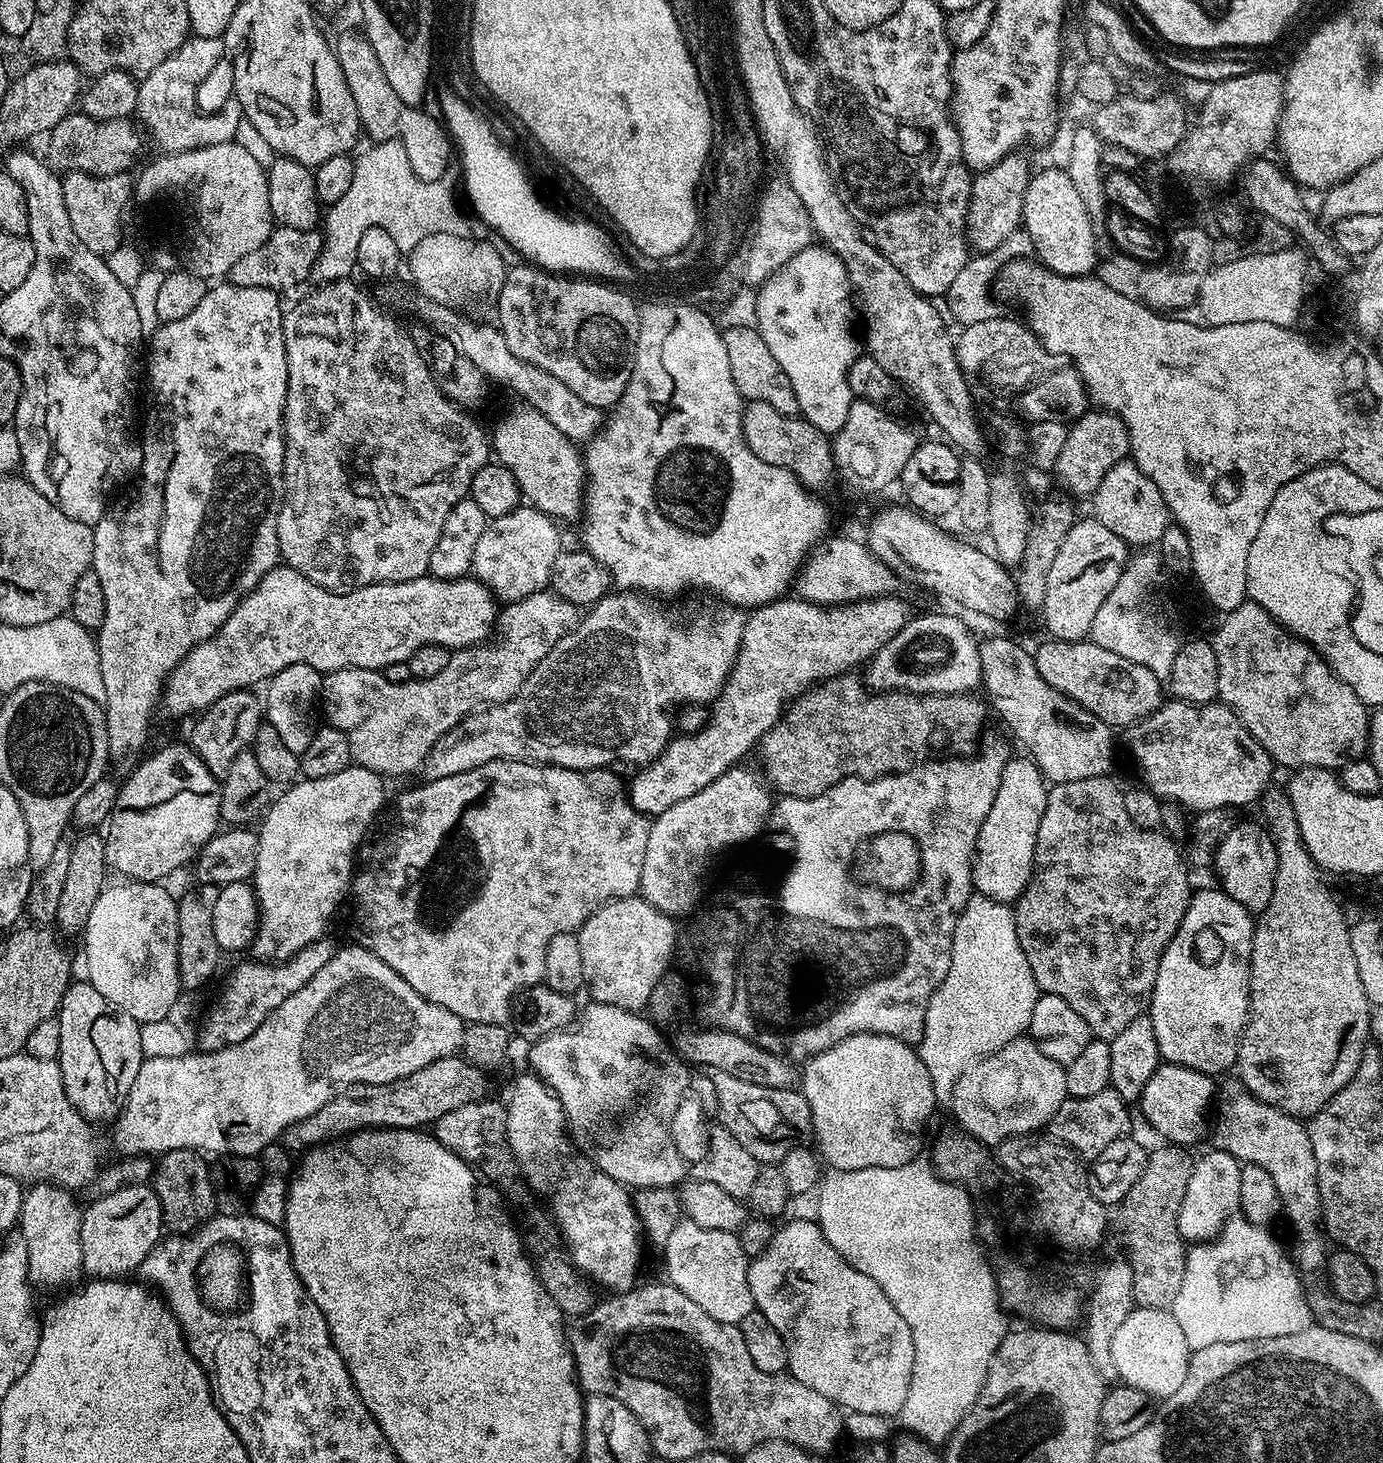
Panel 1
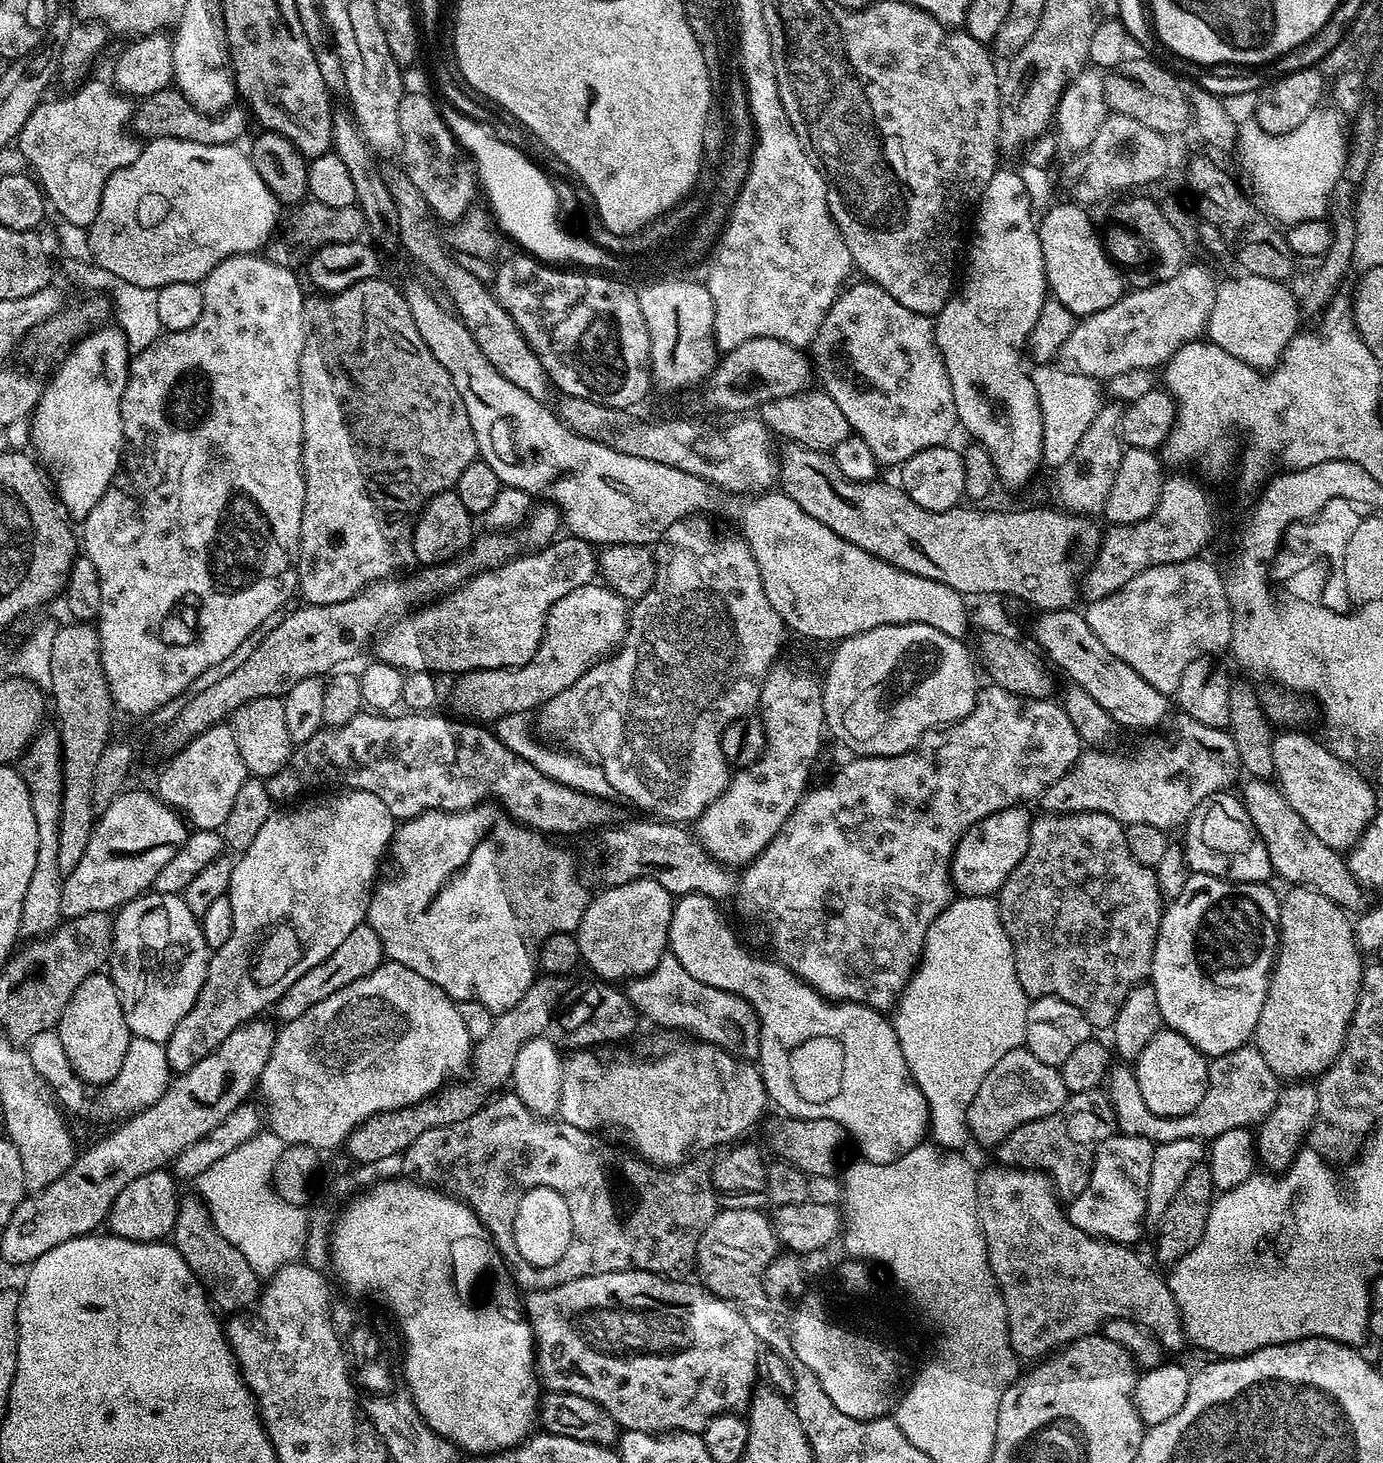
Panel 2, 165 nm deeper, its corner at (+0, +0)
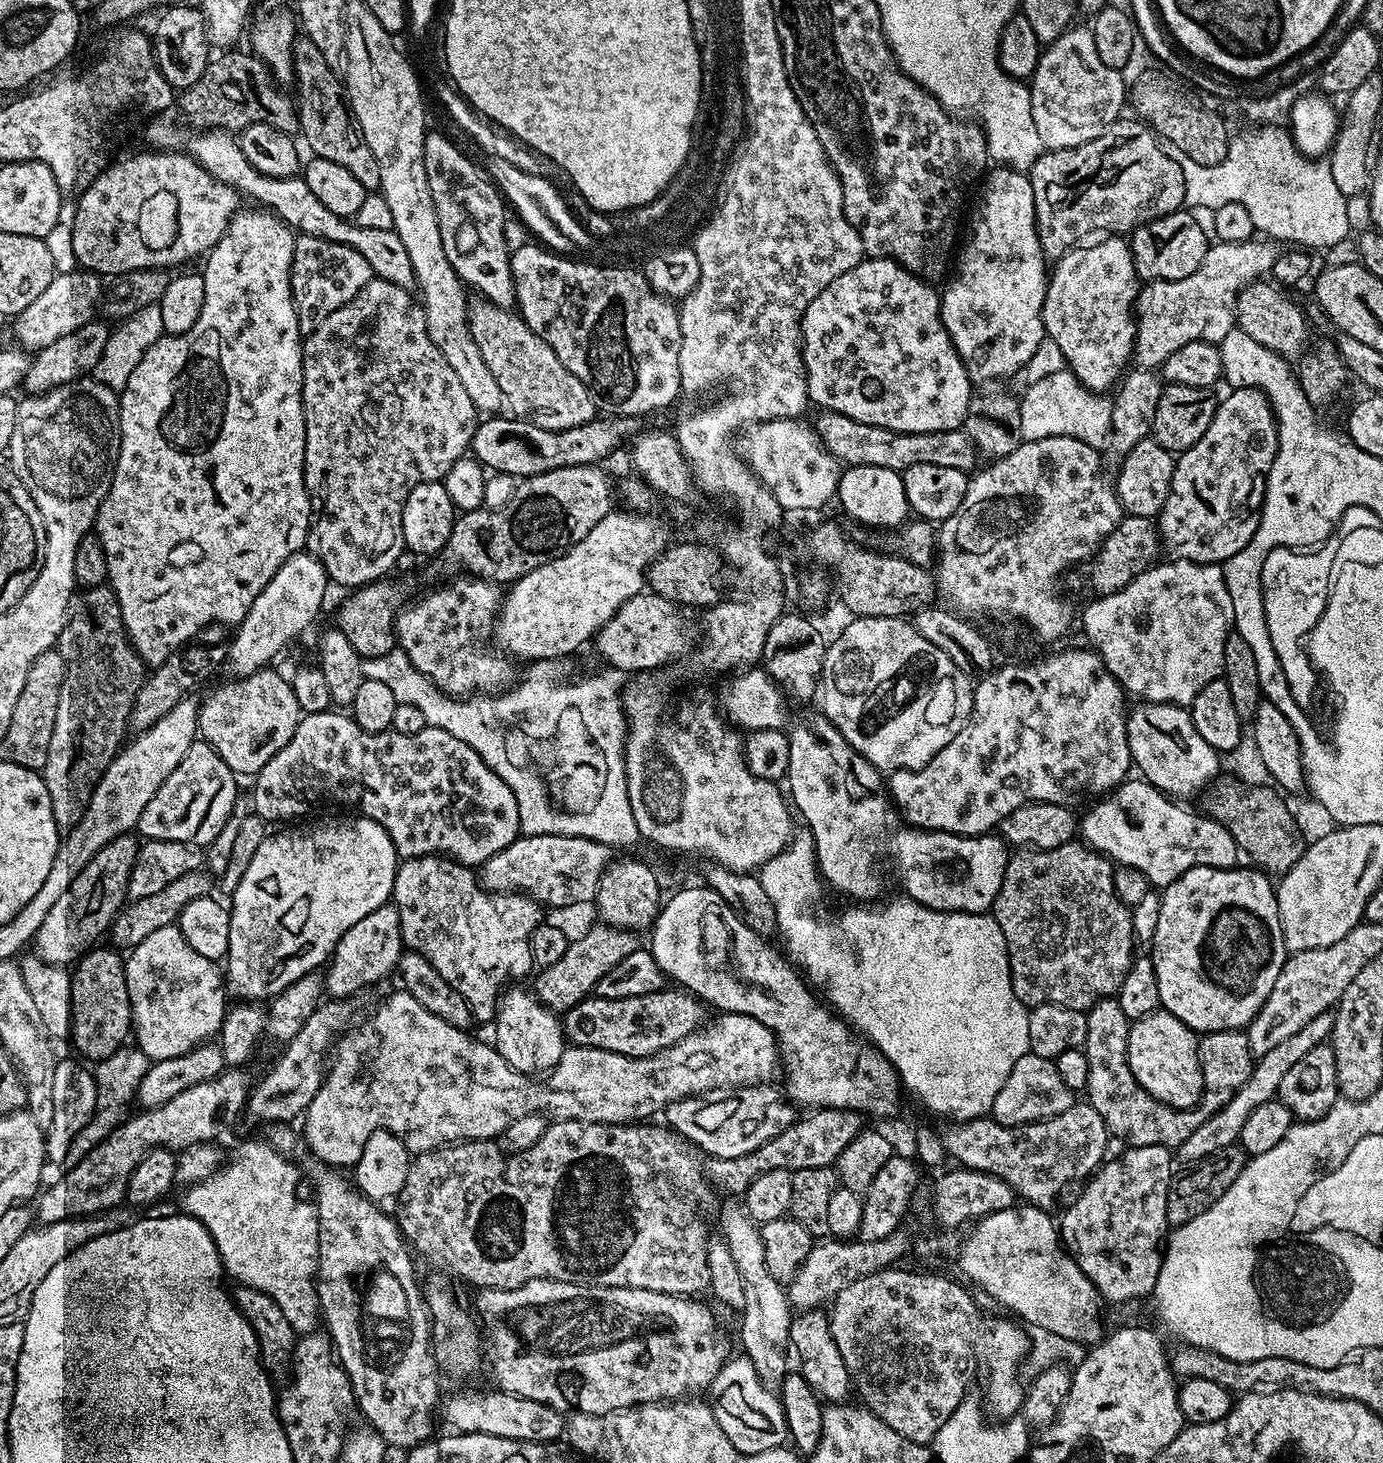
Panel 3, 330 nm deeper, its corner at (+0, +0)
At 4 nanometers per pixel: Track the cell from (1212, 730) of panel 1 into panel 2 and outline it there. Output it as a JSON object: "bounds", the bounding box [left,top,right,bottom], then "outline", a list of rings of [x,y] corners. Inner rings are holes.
{"bounds":[1038,718,1242,830],"outline":[[[1184,718],[1181,721],[1169,740],[1148,740],[1137,756],[1111,756],[1108,752],[1102,752],[1106,750],[1081,751],[1076,765],[1066,774],[1062,774],[1058,782],[1054,782],[1039,796],[1038,804],[1044,807],[1041,809],[1048,814],[1104,812],[1125,826],[1146,822],[1155,828],[1171,830],[1187,824],[1192,811],[1207,796],[1229,791],[1233,787],[1231,784],[1235,782],[1236,775],[1241,775],[1242,769],[1238,750],[1234,746],[1234,738],[1228,731],[1214,726],[1202,726],[1202,722],[1197,720]]]}

